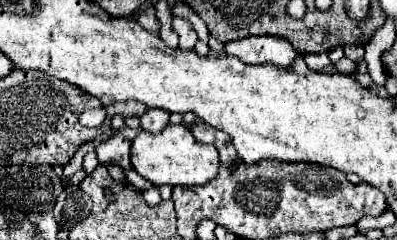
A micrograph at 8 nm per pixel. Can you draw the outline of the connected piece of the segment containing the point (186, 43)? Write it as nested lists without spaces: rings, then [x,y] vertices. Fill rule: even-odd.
[[[173,18],[173,30],[179,34],[179,48],[181,50],[192,50],[198,41],[198,36],[193,30],[193,26],[187,20]]]

